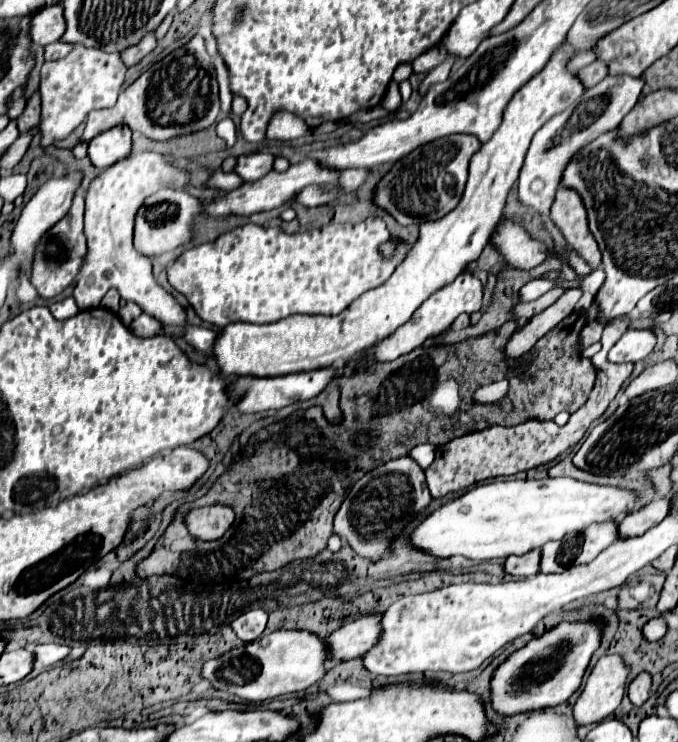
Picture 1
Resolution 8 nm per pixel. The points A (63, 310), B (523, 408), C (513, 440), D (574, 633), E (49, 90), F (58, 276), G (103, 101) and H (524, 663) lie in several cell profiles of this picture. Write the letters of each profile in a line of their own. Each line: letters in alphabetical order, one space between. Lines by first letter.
A
B
C
D H
E G
F

